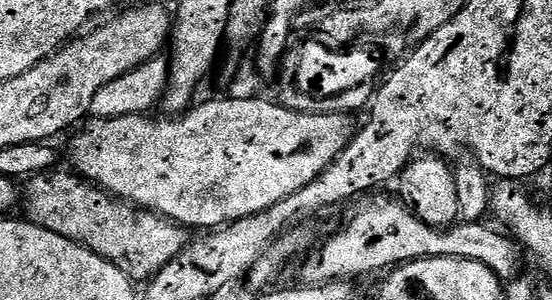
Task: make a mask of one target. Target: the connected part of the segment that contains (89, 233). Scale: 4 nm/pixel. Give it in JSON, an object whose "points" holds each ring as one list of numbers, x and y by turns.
{"points":[[51,169,41,171,38,175,29,176,24,183,24,207,26,203,25,222,40,225,40,229,48,229,48,233,60,233,60,237,68,237,68,241,76,241,82,247,87,247,92,253,104,257,120,273,124,273,132,281,149,281,168,261,175,259,188,242,187,228,177,224,173,219,163,219,157,211,148,211,135,207,125,199,109,195,89,179,83,179,73,170,58,171]]}

